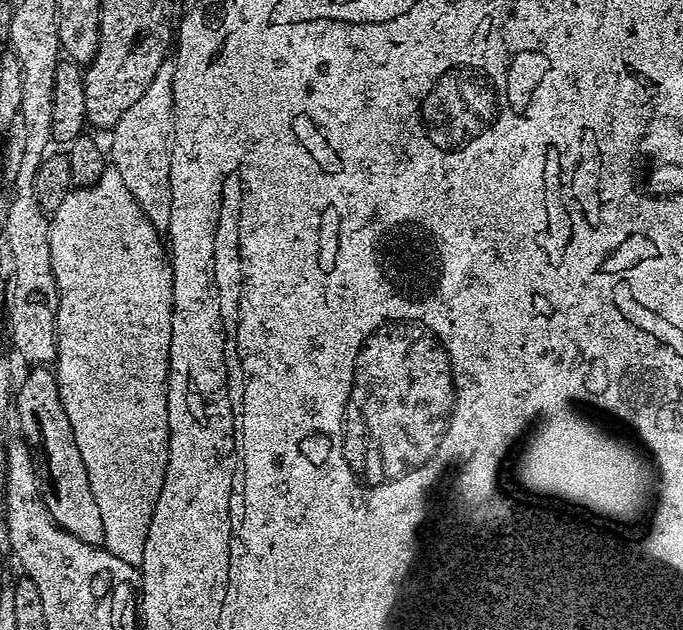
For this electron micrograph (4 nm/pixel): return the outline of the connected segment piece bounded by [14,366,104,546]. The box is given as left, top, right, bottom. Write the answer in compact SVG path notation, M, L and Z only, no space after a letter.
M36 366L31 369L32 373L25 378L24 381L19 381L18 387L14 392L14 416L15 419L20 419L20 432L25 444L32 450L33 457L36 461L36 467L38 469L38 475L40 478L40 490L44 494L44 501L46 506L50 510L50 514L54 518L56 524L61 524L64 529L70 534L74 534L74 538L78 538L82 542L87 544L95 544L97 546L103 545L104 531L102 530L102 513L98 511L98 502L94 502L94 490L90 490L90 478L86 474L86 462L82 462L82 454L78 454L78 442L74 442L74 430L70 426L70 418L66 418L66 410L62 406L62 398L60 397L60 387L56 381L55 371L48 366Z

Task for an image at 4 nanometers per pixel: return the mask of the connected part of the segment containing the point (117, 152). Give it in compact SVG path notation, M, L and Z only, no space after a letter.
M165 62L158 74L154 76L154 82L146 88L146 94L130 107L115 125L110 129L112 135L112 152L110 148L110 164L122 174L122 182L126 182L126 190L134 194L134 202L150 218L150 222L156 231L167 233L170 226L170 216L174 211L174 198L170 190L170 158L172 157L172 135L174 134L174 78L176 77L176 65Z

